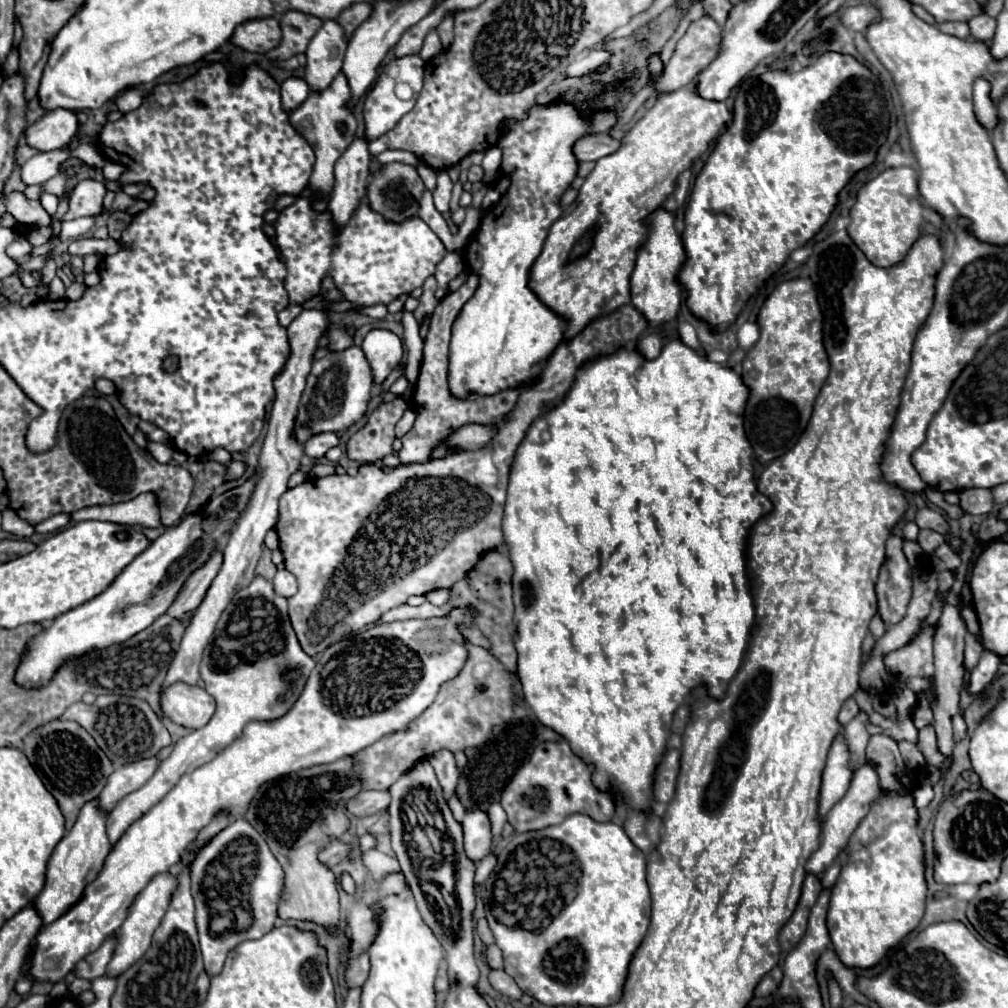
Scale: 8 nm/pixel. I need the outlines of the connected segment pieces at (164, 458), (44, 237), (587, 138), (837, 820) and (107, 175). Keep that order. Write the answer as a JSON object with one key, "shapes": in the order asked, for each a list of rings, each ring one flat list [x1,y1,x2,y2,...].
{"shapes":[[[147,440,146,449,158,462,162,464,169,463,172,460,173,449,169,445]],[[42,227,42,229,30,231,28,241,33,247,38,247,42,245,42,243,46,243,50,237,52,237,52,231,46,229,46,227]],[[594,133,594,135,584,135,580,137,572,153,578,161,598,161,598,157,604,157,606,153,614,153,614,145,618,145,618,139,612,139,606,133]],[[864,765,860,767,852,781,850,781,850,787,846,791,846,795,824,815,822,819,822,845,816,853,812,853,812,857,808,859,806,863,806,873,814,873,814,875,822,875,830,865,832,861,838,857,838,853,846,847,850,835,854,833,854,829,858,827,858,823,862,821,862,817,866,817,868,809,870,809,870,803,878,797,880,793,880,783,878,783,878,775,876,771,870,767,870,765]],[[108,160,102,168,105,180,117,180,126,168,117,162]]]}

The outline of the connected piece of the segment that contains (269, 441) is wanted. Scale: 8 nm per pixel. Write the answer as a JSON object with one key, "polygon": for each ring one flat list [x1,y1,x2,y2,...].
{"polygon":[[302,311,290,325,288,325,288,341,290,341,290,357,286,361,284,371,276,377,274,387,276,387,276,401,272,407,272,415,268,421,268,433,264,439,264,447,260,453,260,467,258,467,258,481,256,481,256,489,252,493,252,499,246,507,246,511,242,513,236,529,232,531,226,547,224,547,224,565,218,573,218,577,214,579,212,587,208,589,202,605,198,607,190,627,186,629,182,643,170,663,168,675,164,685,170,685,174,681,182,681,182,683,196,683,200,679,200,663,202,663,202,651,206,649,208,641,214,635,216,623,220,619,220,615,224,613,224,609,228,607,228,603,232,601,232,597,238,593,240,587,250,585,250,581,254,579,254,569,256,563,260,559,262,547,264,547,264,535,266,531,274,525,276,517,278,517,278,499,280,495,288,489,288,477,298,471,300,467,300,457,304,453,302,443,296,441,294,437,294,421,296,421,296,413,298,413,298,403,300,403,300,395,304,391,306,385,306,377,310,373,310,365,312,365,312,355,316,351,316,345,322,337,322,333,328,327,328,319,326,319,326,311]]}

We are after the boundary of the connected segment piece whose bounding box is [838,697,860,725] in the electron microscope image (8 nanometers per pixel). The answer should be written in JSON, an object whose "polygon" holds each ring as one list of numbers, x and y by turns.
{"polygon":[[850,697,850,699,846,699,844,705,842,705,842,709,840,709,840,713,838,713,838,721,840,721,842,725,846,725,848,721,852,721,852,719,856,717,858,711,860,711,860,709,858,709,856,701]]}

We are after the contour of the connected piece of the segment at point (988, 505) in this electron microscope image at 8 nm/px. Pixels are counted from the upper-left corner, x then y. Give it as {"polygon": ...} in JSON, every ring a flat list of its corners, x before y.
{"polygon":[[964,489,960,491,960,507,970,515,980,515,994,507,994,499,988,489]]}

